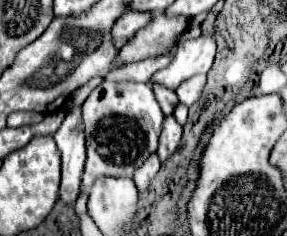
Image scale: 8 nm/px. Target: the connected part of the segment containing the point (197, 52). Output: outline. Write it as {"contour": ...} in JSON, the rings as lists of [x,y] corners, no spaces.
{"contour":[[[197,37],[191,41],[183,41],[177,47],[173,63],[167,69],[157,71],[149,83],[151,85],[159,83],[159,85],[175,91],[183,81],[191,79],[193,75],[209,73],[213,59],[215,59],[213,37]]]}

